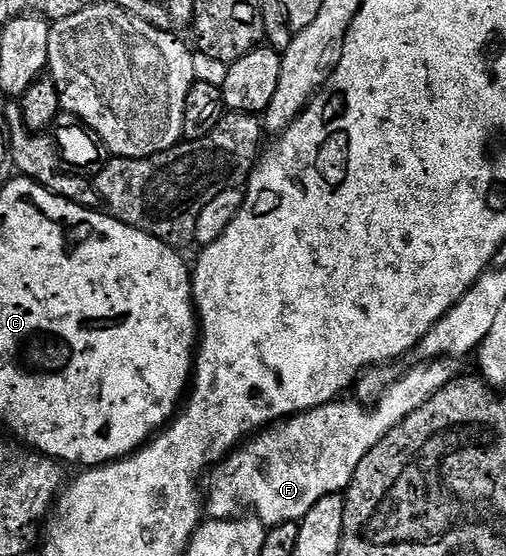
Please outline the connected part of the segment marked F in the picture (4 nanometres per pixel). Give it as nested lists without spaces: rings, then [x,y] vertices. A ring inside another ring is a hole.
[[[430,361],[427,362],[425,365],[418,365],[422,367],[412,368],[411,371],[408,372],[407,375],[403,377],[403,379],[402,376],[395,378],[394,382],[391,383],[390,386],[387,387],[386,390],[383,391],[382,394],[378,396],[376,402],[373,405],[367,405],[365,402],[362,401],[353,401],[354,403],[342,403],[343,401],[335,401],[332,403],[325,403],[325,405],[323,405],[322,407],[313,407],[311,411],[302,411],[298,415],[291,415],[289,419],[283,419],[279,422],[271,423],[269,427],[257,432],[257,434],[255,434],[253,437],[247,438],[245,442],[241,444],[241,446],[231,451],[230,454],[226,456],[223,462],[217,464],[216,470],[213,472],[213,474],[215,473],[215,475],[212,476],[210,479],[210,491],[208,487],[208,490],[205,492],[204,495],[205,514],[209,516],[210,519],[233,519],[235,517],[241,516],[243,512],[245,512],[242,511],[245,509],[245,507],[251,507],[251,509],[254,510],[251,512],[253,512],[253,514],[257,516],[257,518],[261,519],[262,522],[266,524],[267,528],[279,527],[281,523],[298,523],[300,520],[302,520],[305,517],[305,515],[307,515],[308,512],[310,512],[310,510],[312,509],[312,505],[316,505],[316,501],[324,501],[324,497],[328,497],[329,495],[337,495],[339,493],[345,492],[346,488],[349,487],[350,482],[352,481],[352,477],[356,473],[356,465],[360,465],[360,461],[364,461],[364,457],[368,457],[368,453],[371,451],[371,449],[374,448],[376,444],[378,444],[379,441],[383,439],[383,437],[385,437],[385,435],[389,433],[389,431],[392,430],[396,425],[400,425],[400,421],[404,421],[404,417],[408,417],[408,413],[416,413],[416,409],[420,409],[420,405],[424,405],[424,401],[428,401],[428,397],[432,397],[436,393],[440,393],[440,389],[444,389],[444,385],[448,385],[448,381],[452,381],[453,379],[456,378],[456,370],[454,371],[453,365],[455,366],[455,364],[450,361]]]

